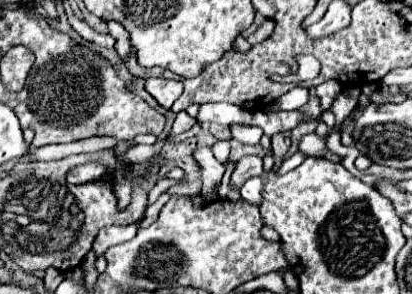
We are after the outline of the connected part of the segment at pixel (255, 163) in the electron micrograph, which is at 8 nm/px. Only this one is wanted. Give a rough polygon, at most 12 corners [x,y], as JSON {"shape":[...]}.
{"shape":[[244,156],[232,174],[232,186],[240,188],[250,176],[264,174],[260,156]]}

